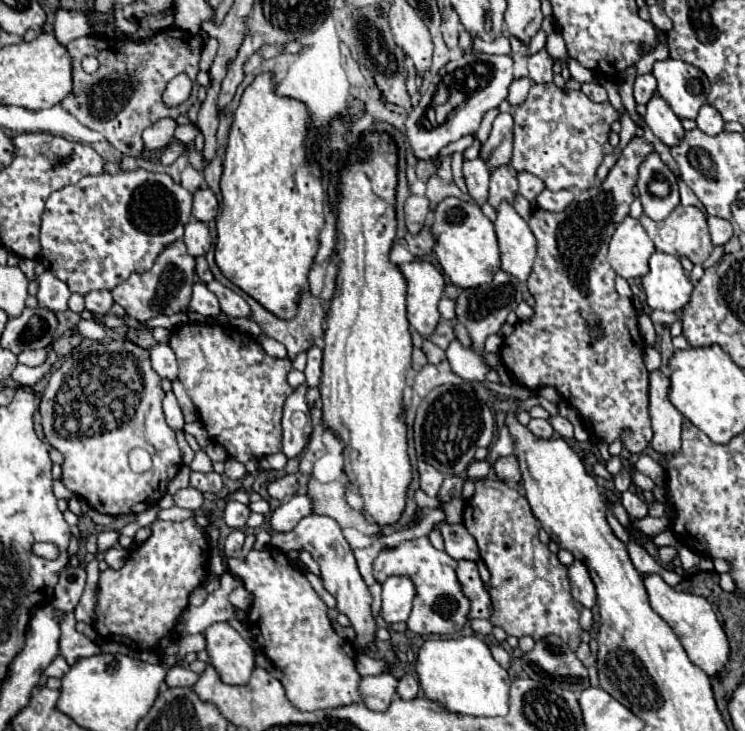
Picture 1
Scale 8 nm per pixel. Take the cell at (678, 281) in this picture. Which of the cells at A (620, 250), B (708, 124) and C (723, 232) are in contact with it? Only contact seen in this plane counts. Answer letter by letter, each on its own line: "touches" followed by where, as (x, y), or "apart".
A: touches (648, 265)
B: apart
C: apart

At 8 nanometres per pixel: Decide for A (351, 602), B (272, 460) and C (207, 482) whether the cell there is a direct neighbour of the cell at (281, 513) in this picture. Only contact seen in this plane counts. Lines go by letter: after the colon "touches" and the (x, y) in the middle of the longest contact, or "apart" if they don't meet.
A: touches (294, 526)
B: apart
C: apart

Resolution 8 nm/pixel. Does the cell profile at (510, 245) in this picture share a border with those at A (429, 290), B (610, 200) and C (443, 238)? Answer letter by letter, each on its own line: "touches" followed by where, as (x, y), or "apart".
A: apart
B: touches (536, 250)
C: touches (497, 244)

